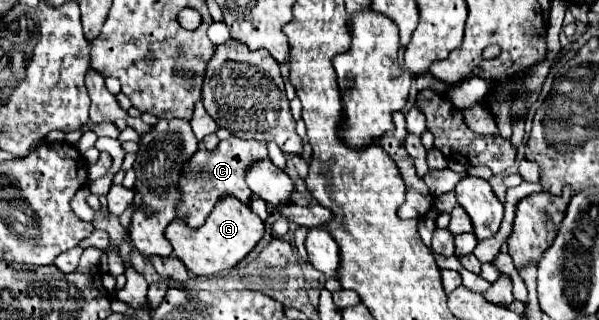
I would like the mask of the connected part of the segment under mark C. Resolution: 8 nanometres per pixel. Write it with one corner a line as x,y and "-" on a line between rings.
229,137
229,139
223,139
213,151
199,149
189,159
189,163
185,163
183,173
181,173
179,189
181,189
181,195
183,195
183,203
179,205
177,217
185,219
191,227
199,227
199,225
205,223
207,215
211,213
213,205
217,203
217,199
221,195
235,195
243,203
249,203
251,191
245,183
245,171
253,161
267,157
267,144
255,141
255,139
245,141
245,139
239,139
238,137

